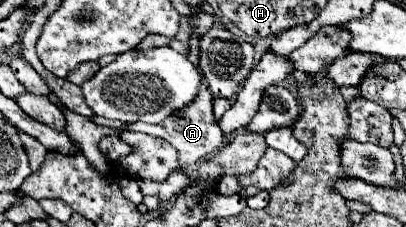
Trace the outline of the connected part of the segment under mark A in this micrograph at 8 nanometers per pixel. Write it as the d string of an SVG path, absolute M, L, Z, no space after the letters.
M202 80L202 90L200 90L198 98L194 100L194 106L186 106L186 110L180 110L178 114L174 114L174 118L166 118L166 122L162 122L162 124L135 122L126 126L126 130L146 132L146 134L160 136L166 142L170 142L178 150L178 162L182 164L182 168L188 168L198 158L202 158L222 146L222 130L212 114L212 94L210 94L210 88L206 86L206 80Z

